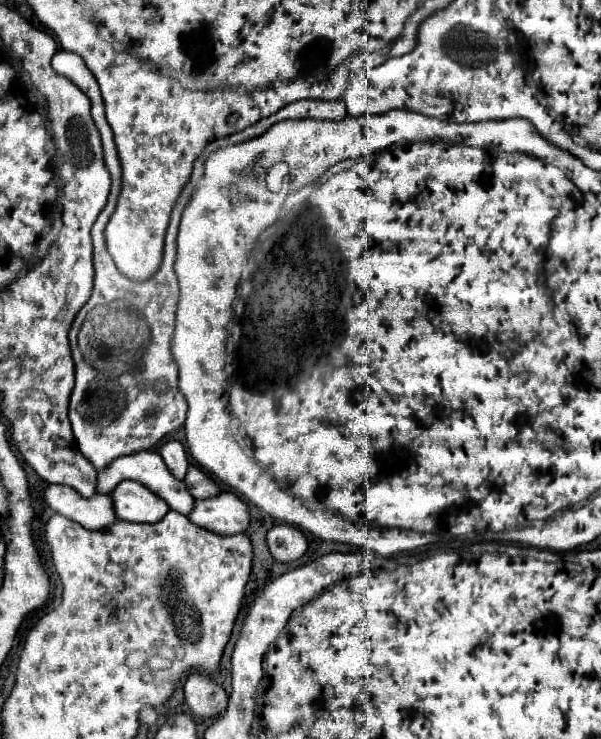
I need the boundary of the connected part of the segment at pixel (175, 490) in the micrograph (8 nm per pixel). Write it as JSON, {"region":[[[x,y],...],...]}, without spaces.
{"region":[[[145,450],[145,452],[135,452],[135,454],[129,454],[129,456],[121,456],[117,460],[113,460],[97,478],[97,492],[101,494],[109,494],[119,482],[123,480],[137,480],[141,484],[145,484],[149,490],[153,490],[157,496],[161,496],[171,510],[179,512],[179,514],[189,514],[191,508],[195,506],[195,498],[187,492],[185,484],[177,478],[173,478],[169,474],[169,470],[165,468],[165,462],[161,460],[161,456],[157,452],[151,452],[151,450]]]}

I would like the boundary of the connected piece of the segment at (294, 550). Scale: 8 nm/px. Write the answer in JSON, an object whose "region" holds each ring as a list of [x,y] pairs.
{"region":[[[277,524],[267,532],[267,546],[277,562],[293,562],[307,552],[307,538],[295,526]]]}

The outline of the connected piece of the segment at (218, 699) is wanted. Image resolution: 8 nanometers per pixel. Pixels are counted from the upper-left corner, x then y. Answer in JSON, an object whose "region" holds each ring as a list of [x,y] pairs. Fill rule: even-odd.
{"region":[[[191,672],[185,682],[185,702],[201,718],[219,716],[227,708],[227,692],[207,674]]]}

